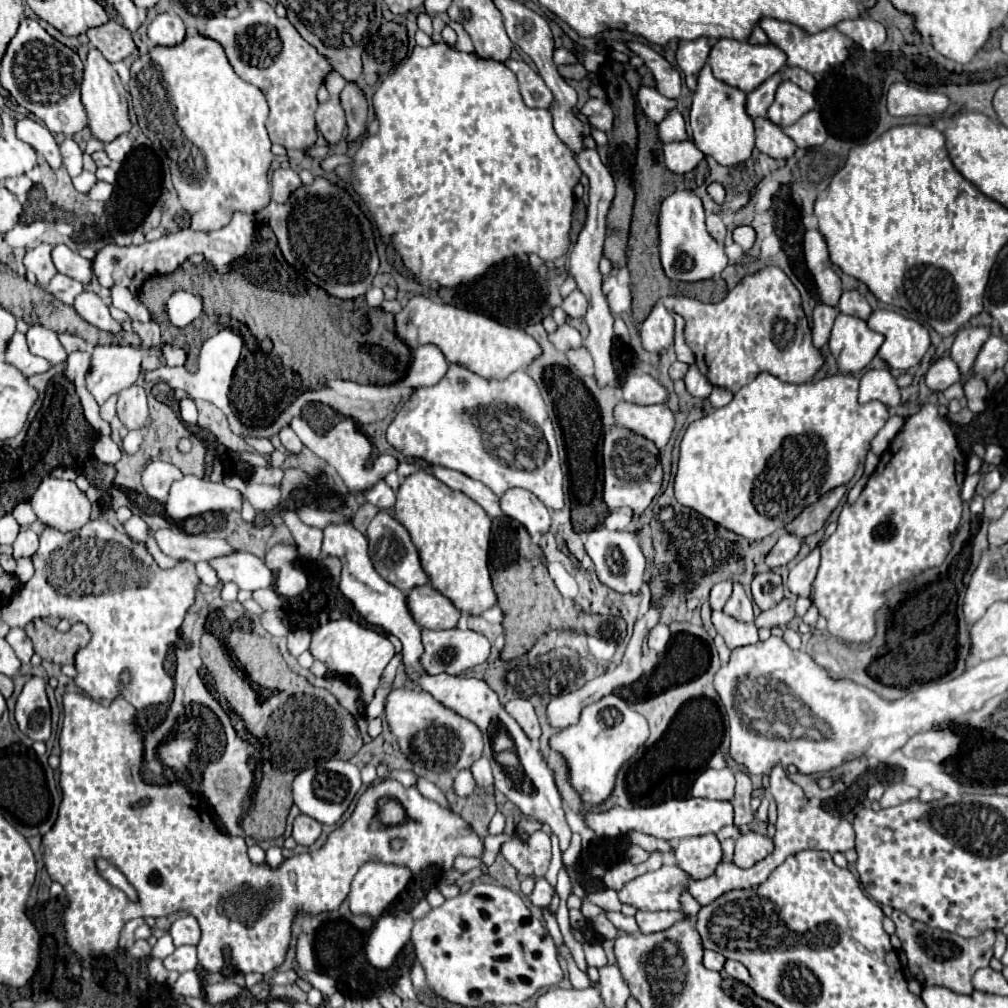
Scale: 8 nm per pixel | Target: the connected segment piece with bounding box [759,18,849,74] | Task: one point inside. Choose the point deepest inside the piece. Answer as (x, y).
(817, 53)

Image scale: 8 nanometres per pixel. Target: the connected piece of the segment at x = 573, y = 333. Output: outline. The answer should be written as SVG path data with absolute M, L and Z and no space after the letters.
M569 324L559 326L557 332L549 334L549 340L551 340L551 344L553 344L559 352L567 352L567 350L571 350L571 348L581 348L581 346L583 346L581 334L579 334L573 326L569 326Z

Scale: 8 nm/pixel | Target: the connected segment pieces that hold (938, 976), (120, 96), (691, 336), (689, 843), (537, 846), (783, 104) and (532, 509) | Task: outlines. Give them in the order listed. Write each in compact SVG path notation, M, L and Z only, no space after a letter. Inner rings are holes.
M893 910L891 920L897 926L895 934L903 942L903 952L909 960L909 972L917 982L923 986L945 986L957 994L973 994L973 974L979 968L989 966L989 960L993 958L993 930L987 930L977 938L963 938L939 928L929 928L927 924L917 922L899 910Z
M97 48L89 50L87 62L85 62L85 74L81 84L81 102L85 106L91 134L101 140L103 144L113 142L117 136L127 134L131 130L129 122L129 106L127 106L127 88L121 84L119 74L115 68L103 58L103 54Z
M767 266L767 268L763 268L763 270L755 272L755 274L745 276L745 278L727 294L727 298L723 298L721 302L715 302L715 304L705 304L705 302L699 302L699 300L695 300L695 298L685 298L685 296L681 296L681 298L677 298L677 304L673 306L673 312L679 314L679 316L683 316L683 320L685 320L685 342L687 342L689 348L693 350L693 354L695 354L695 364L697 364L697 368L701 370L701 374L705 374L707 380L709 380L713 386L727 388L727 390L733 392L733 394L735 394L741 386L745 386L745 384L749 384L751 380L755 380L761 372L769 372L769 374L773 374L775 378L779 378L781 382L805 384L805 382L809 382L809 380L813 378L813 374L823 366L823 356L821 356L821 352L819 352L819 350L813 346L813 342L811 342L809 322L807 322L807 318L805 318L805 314L803 314L803 310L801 310L801 296L799 296L799 292L797 292L795 284L793 284L793 282L787 278L787 274L785 274L781 268L777 268L777 266Z
M703 834L695 838L681 838L675 848L677 866L687 872L689 878L703 880L715 872L715 866L723 858L721 842L715 834Z
M539 830L531 834L527 844L517 838L501 844L501 854L521 876L545 876L551 860L551 840Z
M783 80L781 86L777 88L775 102L767 110L767 118L777 126L785 128L795 124L805 112L813 108L815 108L815 98L809 92L801 90L793 82Z
M513 488L501 496L501 510L509 518L521 522L531 536L549 532L549 510L539 502L539 498L535 498L535 494L523 488Z

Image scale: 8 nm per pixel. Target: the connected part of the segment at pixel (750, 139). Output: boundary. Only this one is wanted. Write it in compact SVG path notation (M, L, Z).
M705 64L697 78L697 90L693 94L691 130L695 146L705 156L715 158L721 166L735 166L745 162L755 148L755 128L745 106L747 106L747 94L717 80L709 64Z

